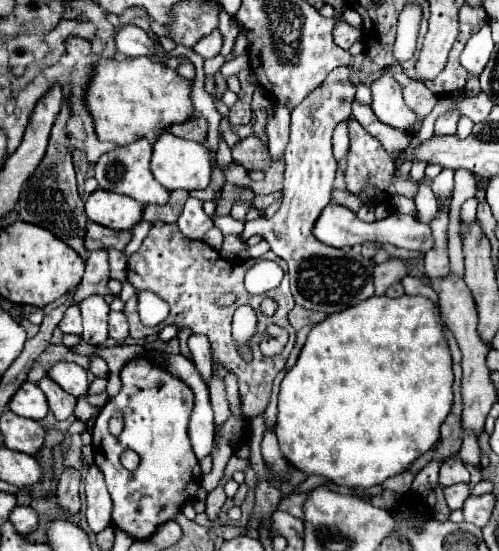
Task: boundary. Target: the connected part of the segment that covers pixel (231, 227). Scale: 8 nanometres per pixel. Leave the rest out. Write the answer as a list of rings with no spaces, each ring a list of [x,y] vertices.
[[[226,215],[226,217],[216,217],[216,219],[214,219],[214,225],[220,227],[220,231],[222,231],[224,235],[228,235],[228,233],[236,233],[236,235],[239,236],[242,231],[244,231],[244,223],[232,219],[230,215]]]

